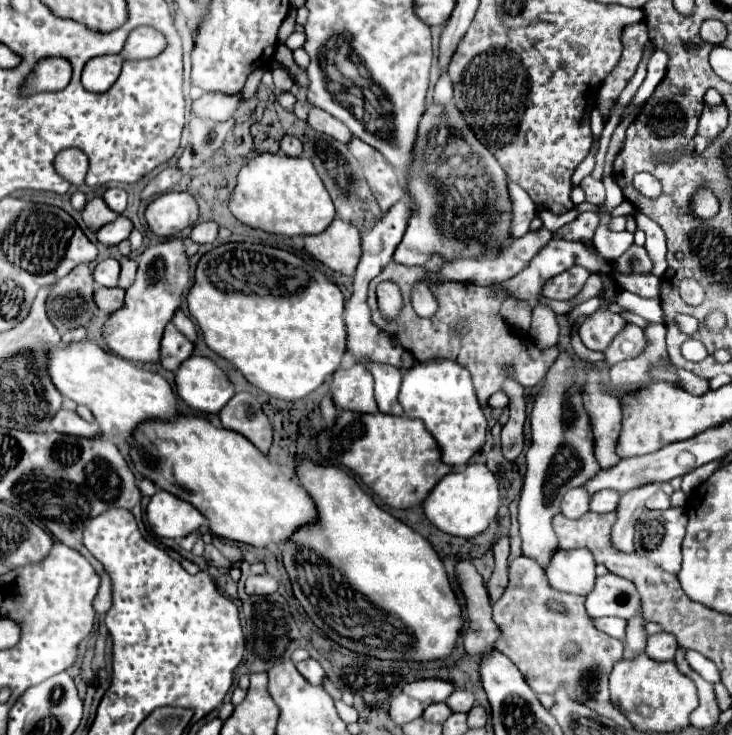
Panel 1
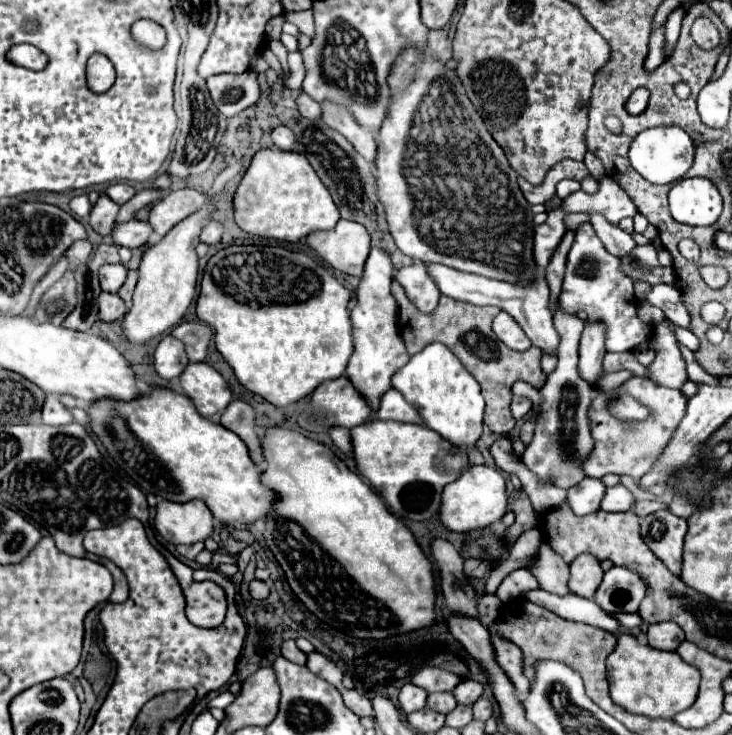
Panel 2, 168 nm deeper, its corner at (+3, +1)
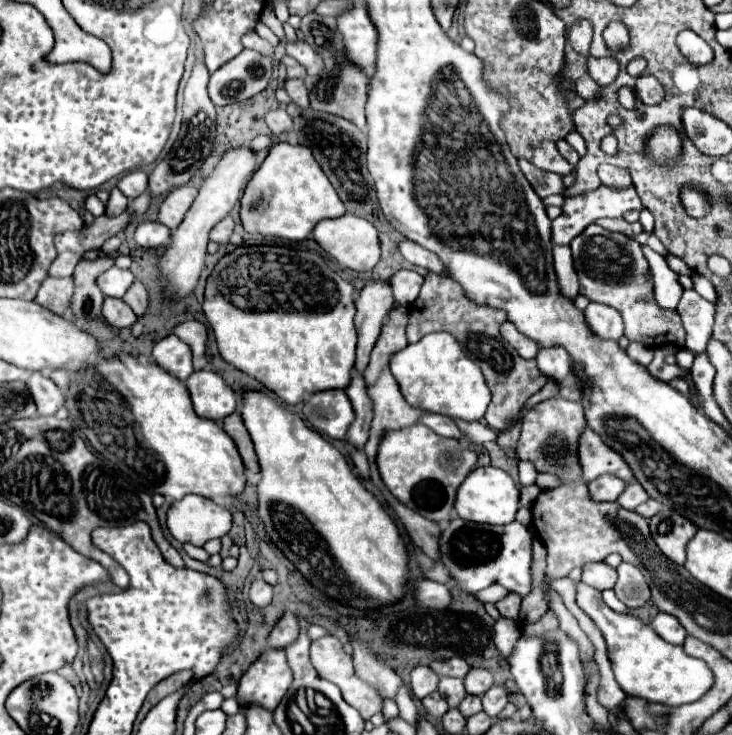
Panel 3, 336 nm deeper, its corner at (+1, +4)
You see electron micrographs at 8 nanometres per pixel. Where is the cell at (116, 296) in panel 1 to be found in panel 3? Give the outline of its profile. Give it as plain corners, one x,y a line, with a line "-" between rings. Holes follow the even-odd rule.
105,298
103,302
103,318
113,326
113,328
127,328
133,326
137,316
133,314
133,310
117,298

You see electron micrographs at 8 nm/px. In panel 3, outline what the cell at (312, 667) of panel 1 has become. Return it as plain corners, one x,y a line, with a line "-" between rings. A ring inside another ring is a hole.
285,612
277,620
277,624
273,626
273,630
269,632
267,646
287,648
289,642
293,642
293,638
297,638
297,618
295,618
293,612

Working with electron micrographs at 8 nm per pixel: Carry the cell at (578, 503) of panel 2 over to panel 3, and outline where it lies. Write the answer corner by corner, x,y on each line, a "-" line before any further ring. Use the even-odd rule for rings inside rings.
605,474
605,476
599,476
593,482
589,482
589,492
599,502
607,502
607,500
617,500
619,494
625,490
625,486
627,486
625,480
613,476
613,474

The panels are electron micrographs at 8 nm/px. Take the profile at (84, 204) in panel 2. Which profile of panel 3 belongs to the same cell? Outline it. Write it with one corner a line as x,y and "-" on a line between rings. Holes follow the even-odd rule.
89,194
87,200
85,200
85,208
93,214
93,216
101,216
105,214
105,204
95,196
95,194

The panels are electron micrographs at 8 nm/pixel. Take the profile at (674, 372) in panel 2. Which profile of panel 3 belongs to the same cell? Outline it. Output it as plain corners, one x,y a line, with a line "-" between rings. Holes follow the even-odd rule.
643,246
643,250
645,250
645,258
649,260
649,266
653,272
657,304
667,306
667,308
675,308
681,294
683,294
683,286
679,284
679,276
667,266
663,256
659,256
657,252
653,252
647,246

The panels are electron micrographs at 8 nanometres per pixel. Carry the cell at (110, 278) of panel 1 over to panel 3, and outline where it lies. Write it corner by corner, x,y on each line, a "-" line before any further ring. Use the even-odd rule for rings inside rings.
117,266
109,268
107,272
103,272
97,278
97,284
99,284
101,292
105,296
111,296
111,298
123,298
133,282
135,282
135,276
129,270
121,270

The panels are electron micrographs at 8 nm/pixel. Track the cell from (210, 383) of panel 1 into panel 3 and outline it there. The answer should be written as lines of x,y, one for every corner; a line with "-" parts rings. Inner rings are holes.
201,370
191,374
185,384
191,392
193,408
201,418
219,422
235,412
235,392
223,382
219,374

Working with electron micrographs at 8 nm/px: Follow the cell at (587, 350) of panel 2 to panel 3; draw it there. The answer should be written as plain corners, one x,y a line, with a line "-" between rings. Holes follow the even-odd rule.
591,302
585,308
585,318
587,318
591,330
603,340
617,340
623,336
621,314
611,306

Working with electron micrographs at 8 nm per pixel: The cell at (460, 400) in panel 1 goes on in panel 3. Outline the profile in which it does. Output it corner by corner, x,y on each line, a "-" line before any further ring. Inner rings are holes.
433,332
415,344
407,344
403,350
391,356
389,366
395,380
399,382
405,400
413,408
437,412
451,418
481,420
491,402
491,392
483,380
479,366
473,364
469,356
465,356
459,342
449,332

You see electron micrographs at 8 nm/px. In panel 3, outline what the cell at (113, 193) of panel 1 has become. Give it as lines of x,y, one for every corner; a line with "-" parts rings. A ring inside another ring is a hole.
131,170
129,174
125,174
125,176
119,180
117,188
119,188
129,200
133,200
133,198
137,198
139,194
143,194
143,192
147,190
147,174
145,174
143,170

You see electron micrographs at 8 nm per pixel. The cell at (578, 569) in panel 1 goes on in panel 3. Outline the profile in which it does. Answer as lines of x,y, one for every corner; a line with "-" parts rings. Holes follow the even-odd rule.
593,562
593,564
583,566
583,578
581,580
595,590
607,590
607,588
615,586
617,572
611,566
607,566
605,562

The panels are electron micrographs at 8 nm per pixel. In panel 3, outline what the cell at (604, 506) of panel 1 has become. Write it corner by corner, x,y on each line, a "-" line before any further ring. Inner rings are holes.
635,482
633,484
629,484
627,488
625,488
625,492
621,494
621,498
617,500
621,506
625,506
625,508
629,508
629,510
635,510
639,504
643,504
643,502
647,502
649,500
649,494
645,494
645,490
643,490
643,486
637,486

